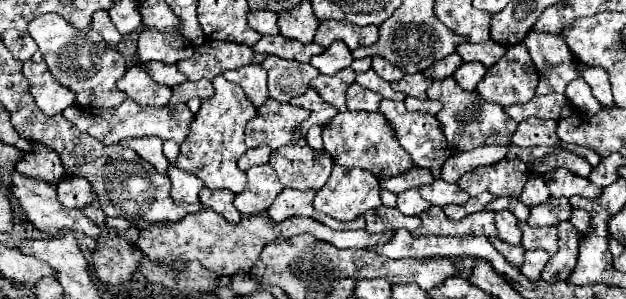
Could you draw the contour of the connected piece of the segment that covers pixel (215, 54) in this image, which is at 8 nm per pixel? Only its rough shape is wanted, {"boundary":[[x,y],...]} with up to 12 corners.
{"boundary":[[230,41],[194,45],[178,61],[188,81],[212,81],[228,69],[262,63],[266,55]]}

